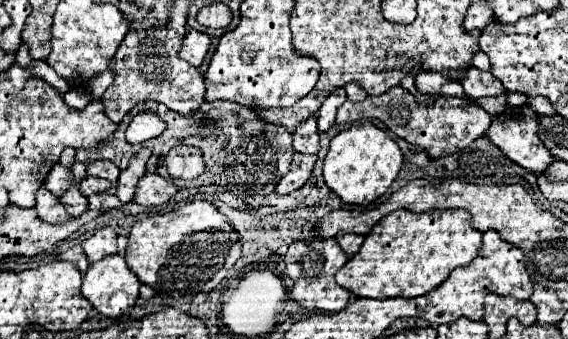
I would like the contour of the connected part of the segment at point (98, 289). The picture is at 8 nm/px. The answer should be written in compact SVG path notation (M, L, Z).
M120 255L90 265L82 281L82 295L110 319L118 319L132 309L138 299L138 289L138 277L134 277Z

